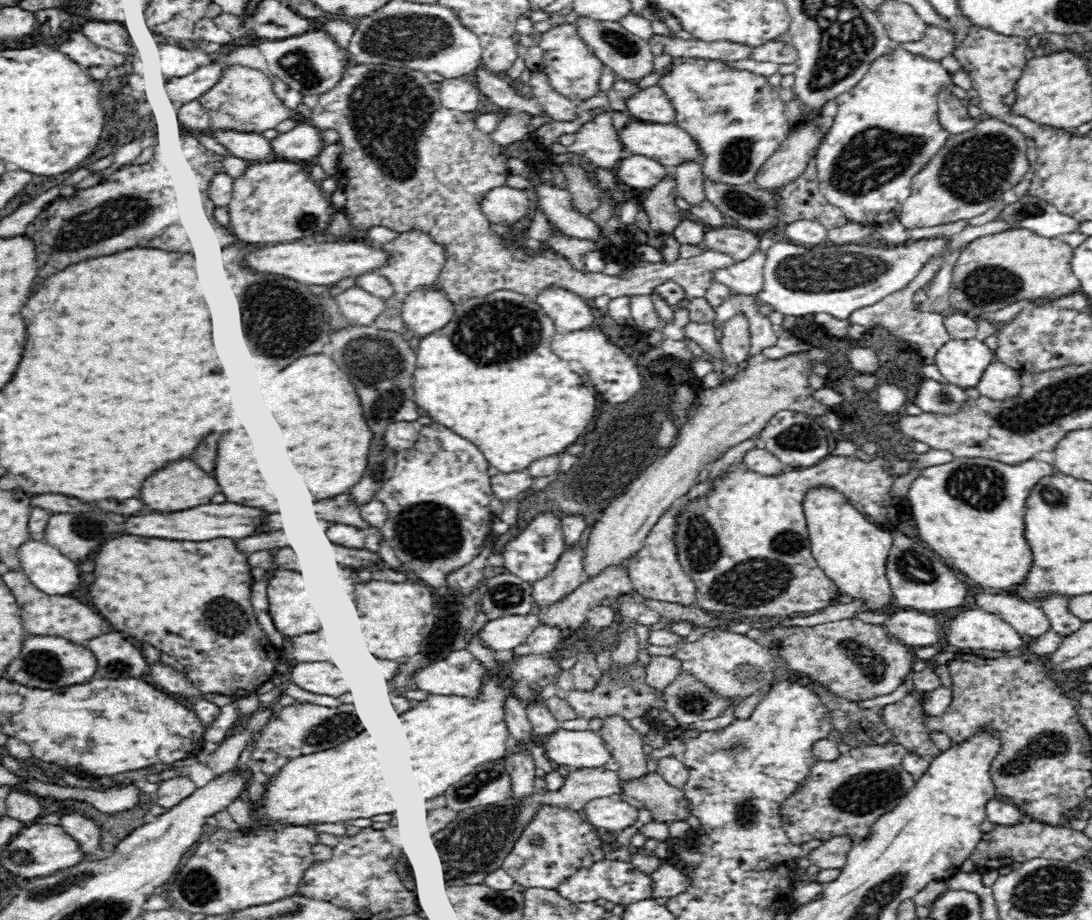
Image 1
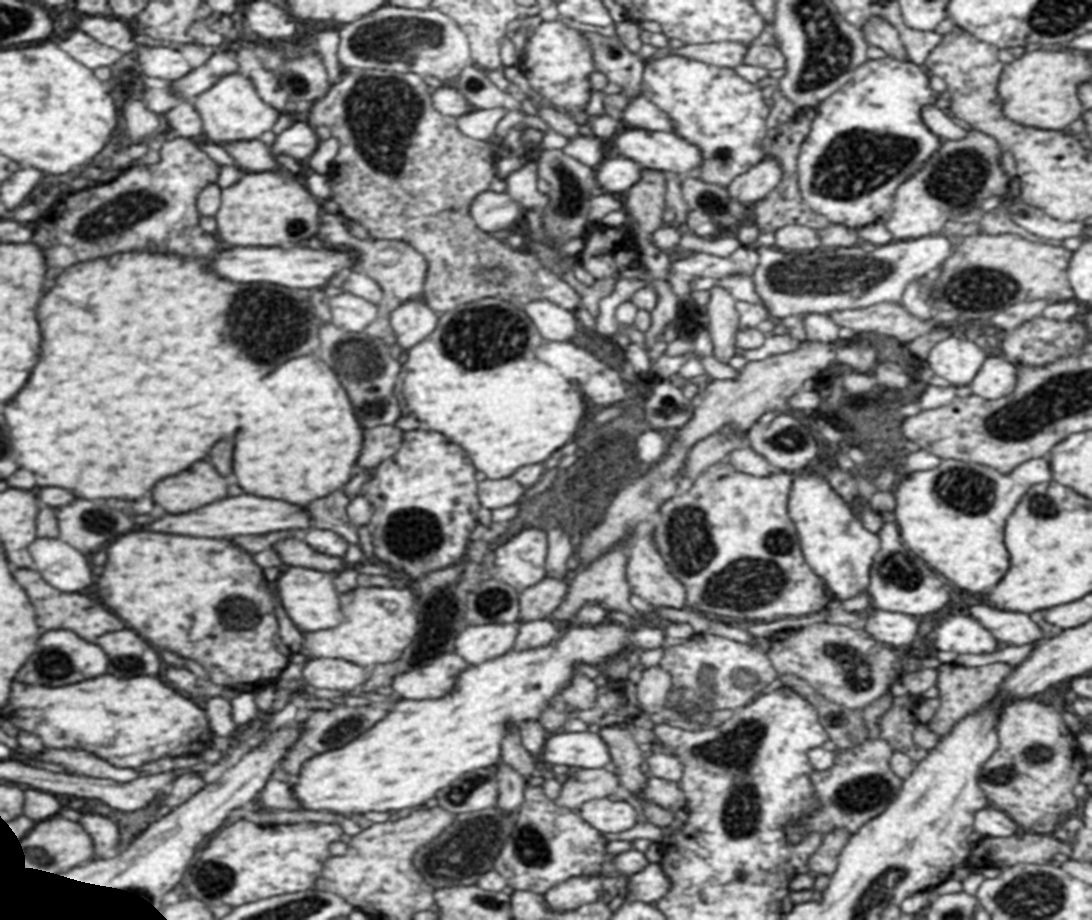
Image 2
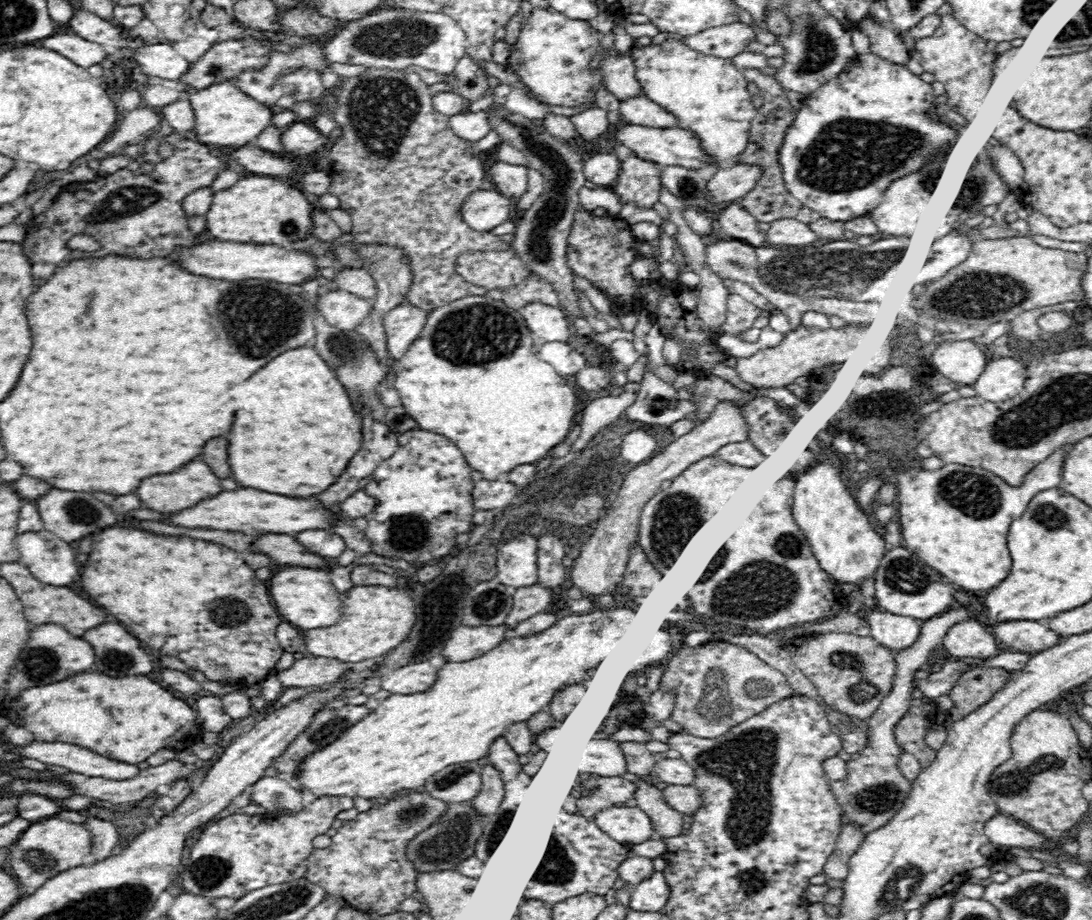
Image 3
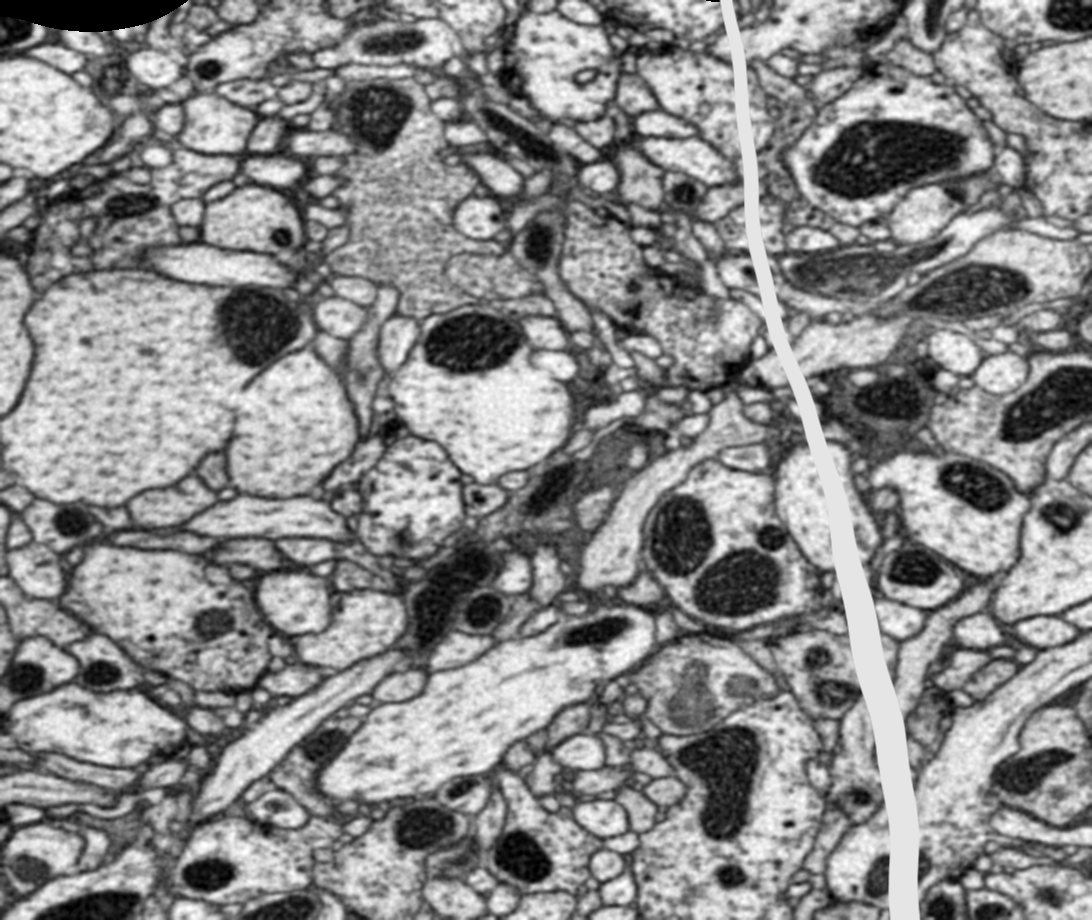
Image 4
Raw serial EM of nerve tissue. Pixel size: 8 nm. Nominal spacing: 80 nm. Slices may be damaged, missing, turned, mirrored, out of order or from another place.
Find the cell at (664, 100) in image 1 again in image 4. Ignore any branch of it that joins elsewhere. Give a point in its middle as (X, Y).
(659, 124)

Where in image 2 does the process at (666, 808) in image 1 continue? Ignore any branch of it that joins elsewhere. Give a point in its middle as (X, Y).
(667, 794)

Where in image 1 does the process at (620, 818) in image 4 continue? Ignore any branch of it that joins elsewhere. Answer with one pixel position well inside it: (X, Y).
(611, 812)

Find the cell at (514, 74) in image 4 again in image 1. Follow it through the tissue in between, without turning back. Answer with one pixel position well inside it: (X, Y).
(574, 72)

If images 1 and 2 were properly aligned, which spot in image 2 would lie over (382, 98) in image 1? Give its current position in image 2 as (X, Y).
(373, 101)

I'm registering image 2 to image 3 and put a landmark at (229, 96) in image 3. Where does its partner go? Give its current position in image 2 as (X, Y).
(232, 98)

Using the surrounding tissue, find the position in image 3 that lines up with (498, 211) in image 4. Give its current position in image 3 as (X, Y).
(499, 206)

